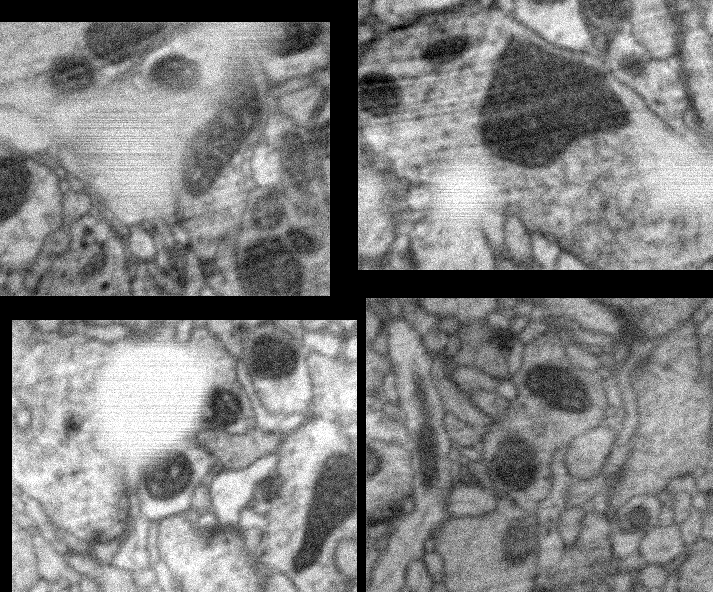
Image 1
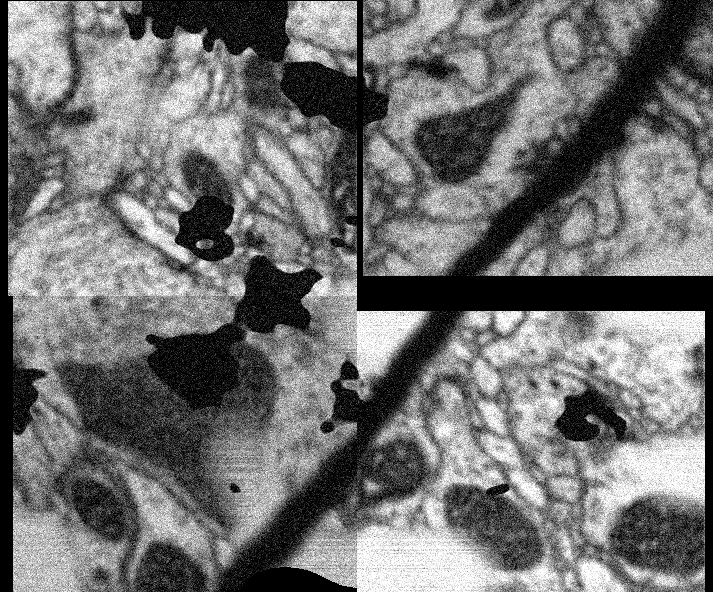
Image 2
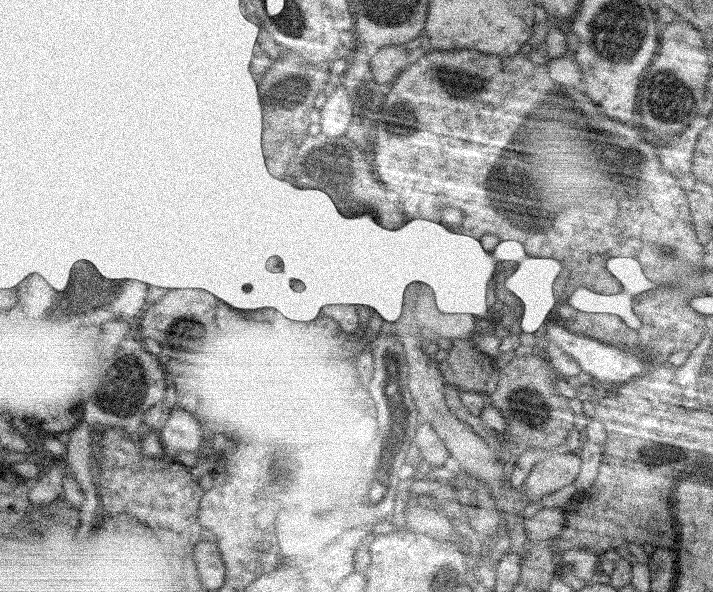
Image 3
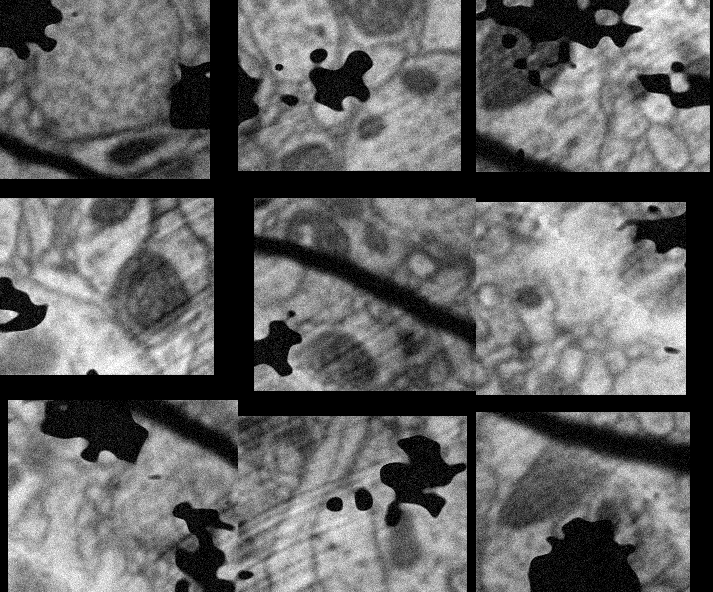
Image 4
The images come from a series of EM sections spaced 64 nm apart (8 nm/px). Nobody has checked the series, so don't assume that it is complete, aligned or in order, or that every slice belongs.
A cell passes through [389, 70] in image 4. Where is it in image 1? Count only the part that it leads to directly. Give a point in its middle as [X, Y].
[300, 104]

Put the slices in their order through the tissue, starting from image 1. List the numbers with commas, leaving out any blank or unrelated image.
1, 2, 3, 4

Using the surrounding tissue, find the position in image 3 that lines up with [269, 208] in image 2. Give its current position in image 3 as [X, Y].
[469, 400]

